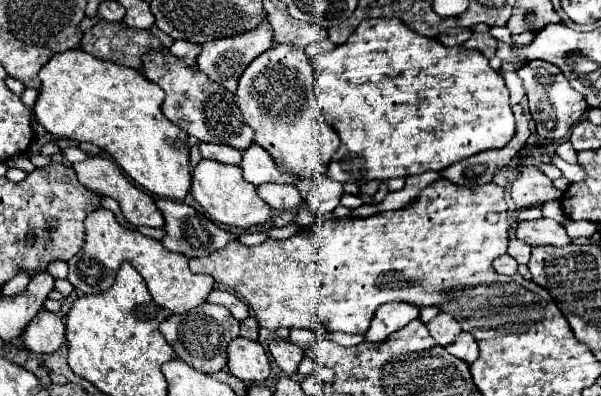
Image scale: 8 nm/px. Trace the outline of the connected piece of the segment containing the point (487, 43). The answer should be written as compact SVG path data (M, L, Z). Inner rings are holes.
M472 34L462 46L466 48L476 48L480 50L486 58L492 58L496 54L496 38L492 38L490 34Z

